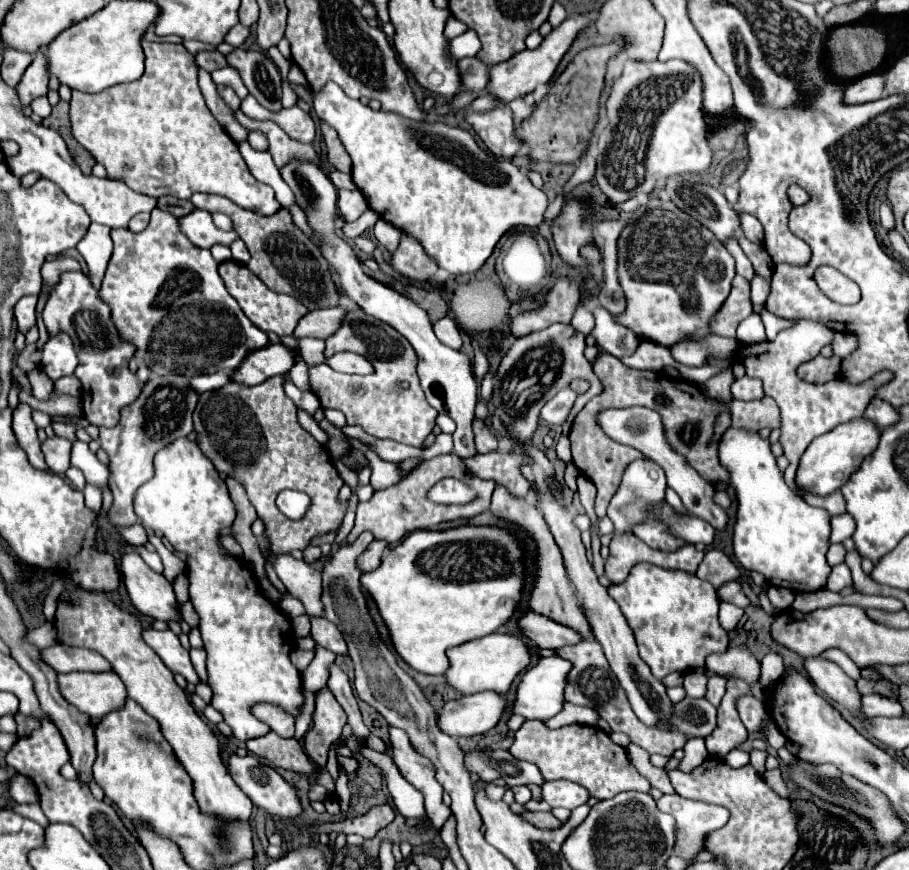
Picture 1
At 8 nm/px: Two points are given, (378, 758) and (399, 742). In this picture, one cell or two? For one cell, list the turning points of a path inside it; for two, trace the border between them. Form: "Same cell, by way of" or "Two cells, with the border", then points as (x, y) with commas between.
Two cells, with the border (390, 753), (394, 764), (399, 768), (400, 774), (424, 795), (425, 809), (427, 809), (429, 820)

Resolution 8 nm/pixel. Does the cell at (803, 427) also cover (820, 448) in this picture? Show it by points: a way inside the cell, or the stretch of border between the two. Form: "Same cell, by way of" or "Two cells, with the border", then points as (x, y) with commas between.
Two cells, with the border (796, 480), (798, 466), (806, 448), (818, 436), (831, 432), (840, 424), (844, 424), (844, 422), (850, 422)

